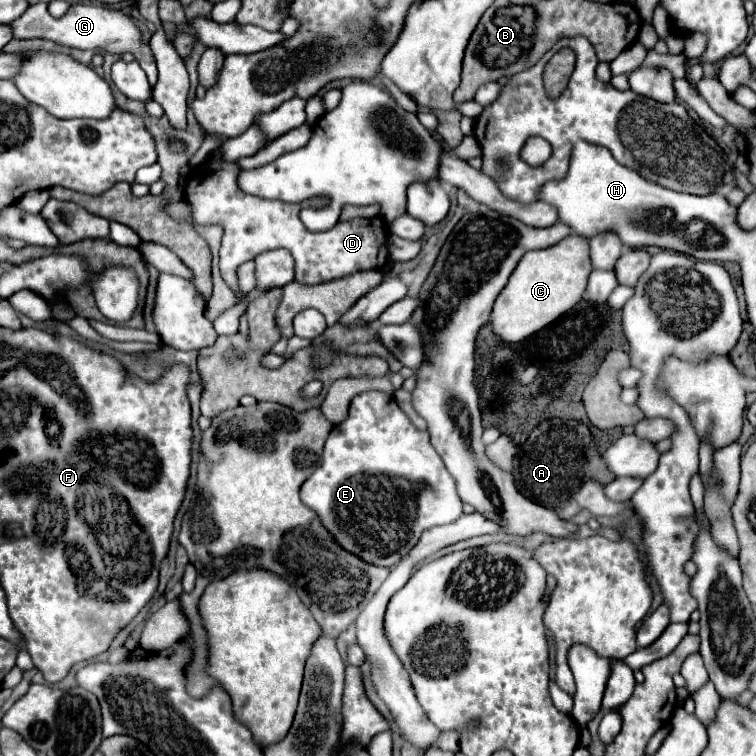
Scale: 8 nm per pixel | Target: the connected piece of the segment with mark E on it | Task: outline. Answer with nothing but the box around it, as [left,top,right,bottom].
[300,392,462,568]

